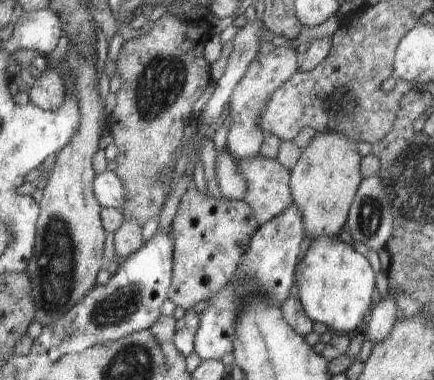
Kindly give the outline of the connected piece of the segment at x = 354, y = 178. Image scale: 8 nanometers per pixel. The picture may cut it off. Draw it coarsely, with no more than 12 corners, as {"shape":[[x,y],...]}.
{"shape":[[318,132],[290,171],[306,241],[334,238],[361,183],[358,144]]}

